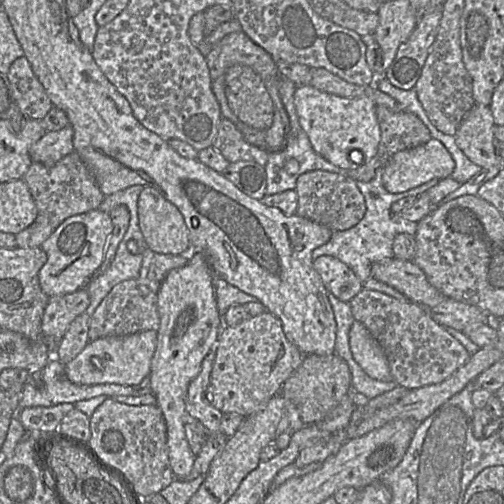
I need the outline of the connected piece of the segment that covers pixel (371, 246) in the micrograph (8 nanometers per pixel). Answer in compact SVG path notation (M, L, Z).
M383 168L376 171L371 181L355 181L355 183L365 200L366 212L364 217L348 230L333 231L330 240L326 244L314 249L311 256L313 261L323 255L339 259L364 283L371 278L371 266L373 263L394 257L393 242L395 237L401 233L415 236L418 223L407 220L399 213L391 211L393 203L410 196L411 189L397 194L388 192L383 186Z

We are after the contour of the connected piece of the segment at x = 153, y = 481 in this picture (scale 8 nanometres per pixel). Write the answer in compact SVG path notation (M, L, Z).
M108 397L90 416L90 430L91 437L88 441L90 446L105 462L120 469L141 497L160 493L175 479L169 463L165 419L157 404L128 405Z

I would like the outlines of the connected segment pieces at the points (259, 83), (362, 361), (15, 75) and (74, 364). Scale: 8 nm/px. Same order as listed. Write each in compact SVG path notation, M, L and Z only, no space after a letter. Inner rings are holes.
M238 64L226 70L224 79L232 112L252 128L269 128L273 123L275 105L261 76L251 67Z
M354 321L349 330L349 347L355 362L372 379L393 380L387 357L377 340L359 321Z
M25 56L14 60L6 73L13 97L26 118L42 120L53 104Z
M145 330L125 336L107 336L89 341L84 349L65 364L70 381L81 385L115 383L137 385L149 376L151 360L157 344L157 331Z

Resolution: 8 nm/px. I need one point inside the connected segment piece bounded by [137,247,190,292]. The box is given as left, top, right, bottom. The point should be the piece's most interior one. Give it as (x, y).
(155, 266)

